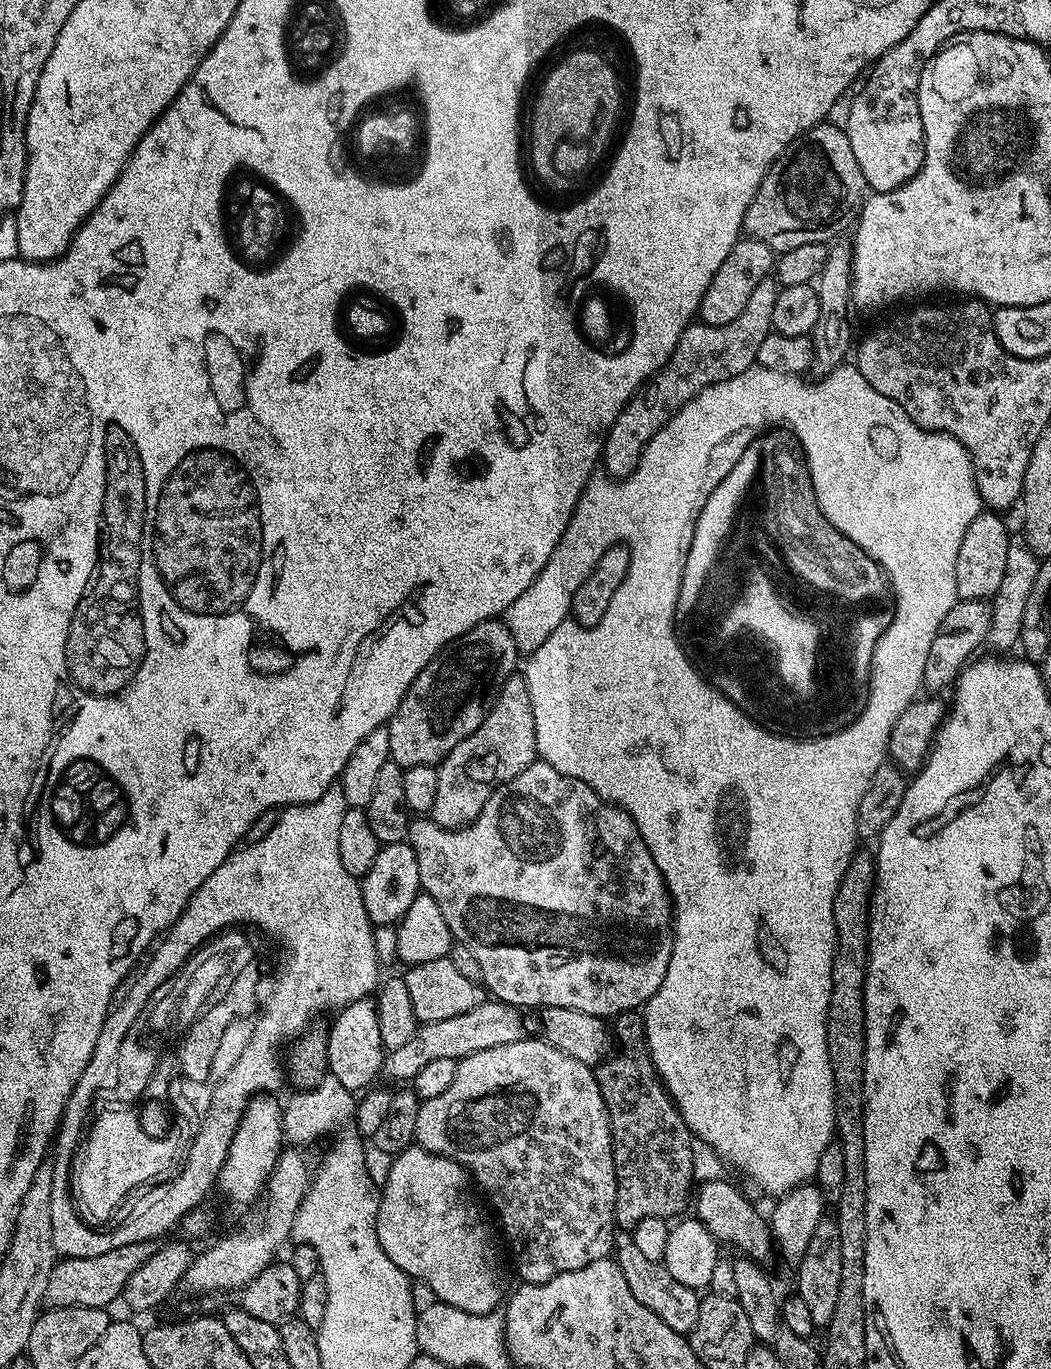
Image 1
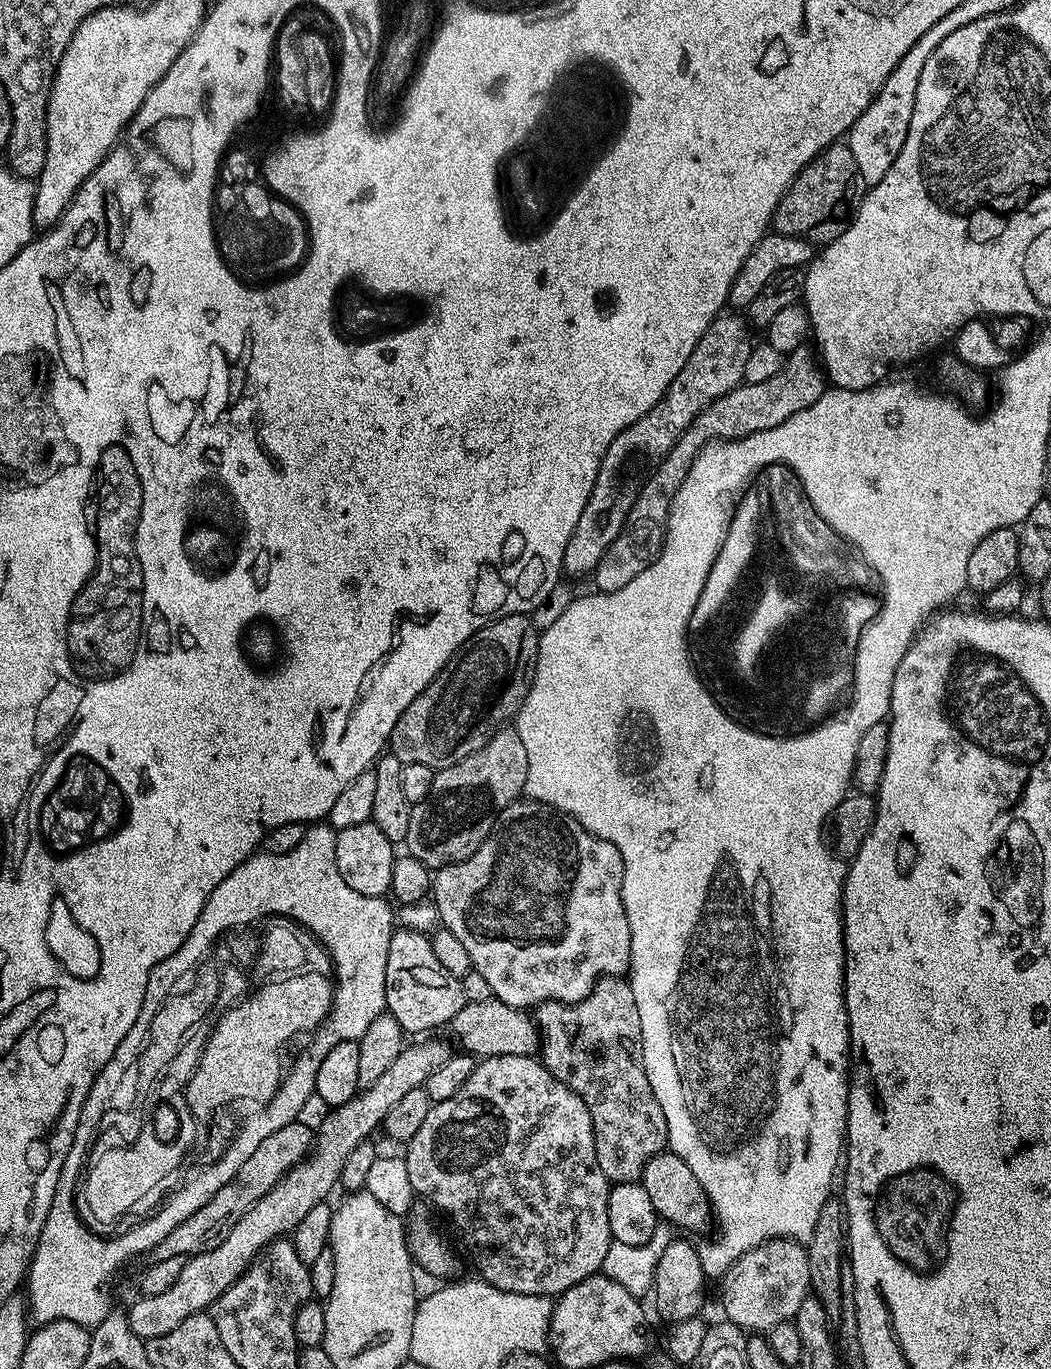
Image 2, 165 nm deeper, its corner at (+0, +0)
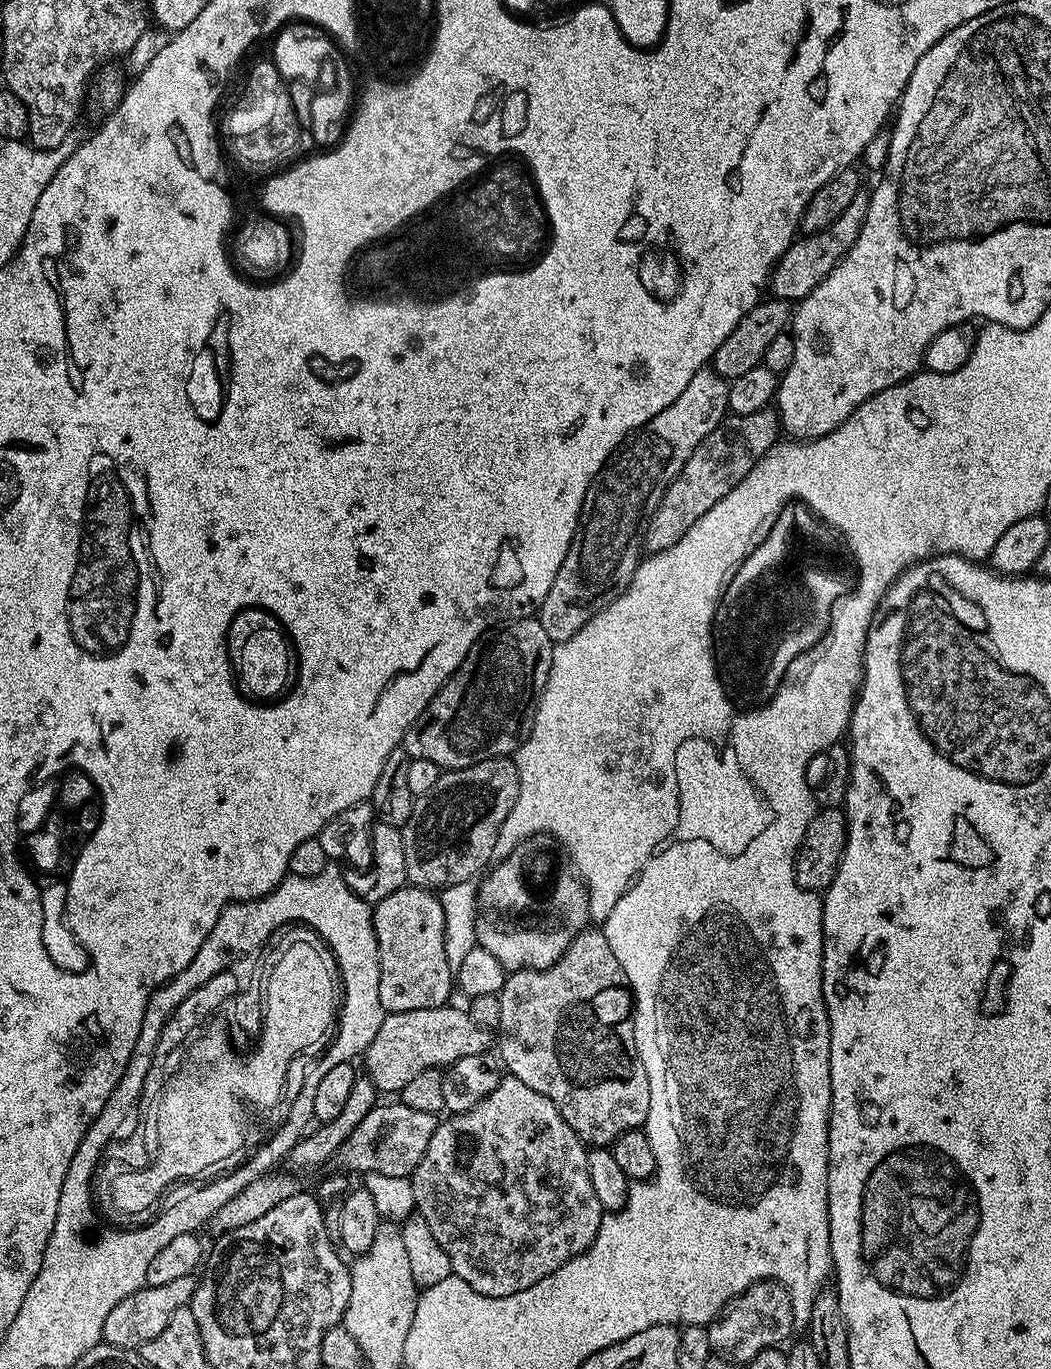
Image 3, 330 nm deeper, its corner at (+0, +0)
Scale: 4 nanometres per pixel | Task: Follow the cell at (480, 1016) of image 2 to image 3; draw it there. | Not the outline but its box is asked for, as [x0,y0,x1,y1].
[362,1008,489,1094]

